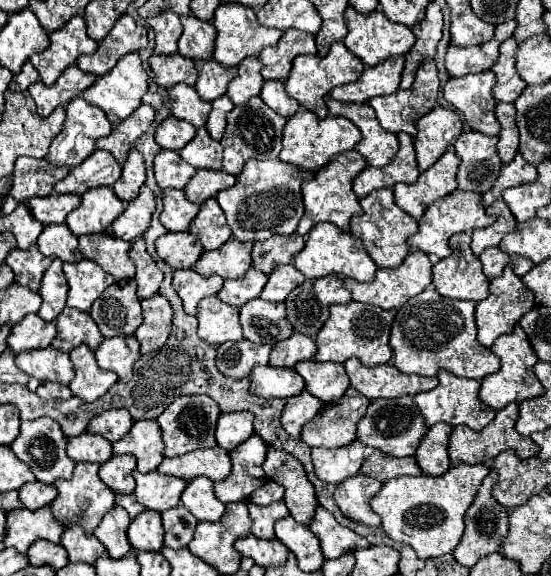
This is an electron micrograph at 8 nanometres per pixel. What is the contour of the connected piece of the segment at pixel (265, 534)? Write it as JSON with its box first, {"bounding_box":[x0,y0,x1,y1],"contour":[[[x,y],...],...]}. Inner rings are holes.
{"bounding_box":[249,501,289,539],"contour":[[[275,501],[269,507],[255,507],[249,503],[251,519],[253,519],[253,535],[259,539],[275,539],[275,523],[283,517],[289,517],[289,511],[283,501]]]}

